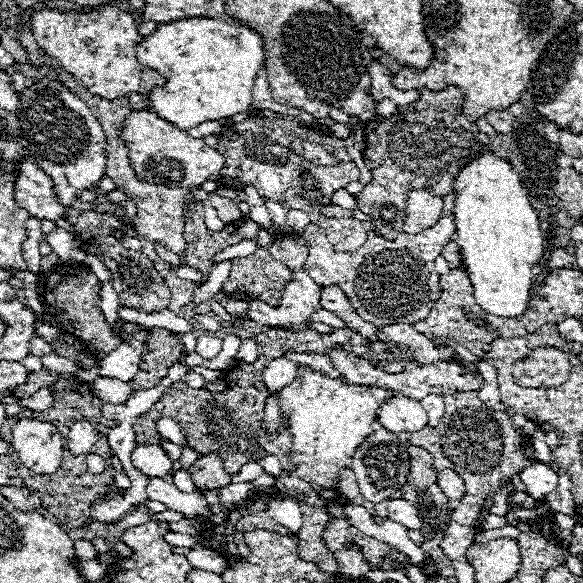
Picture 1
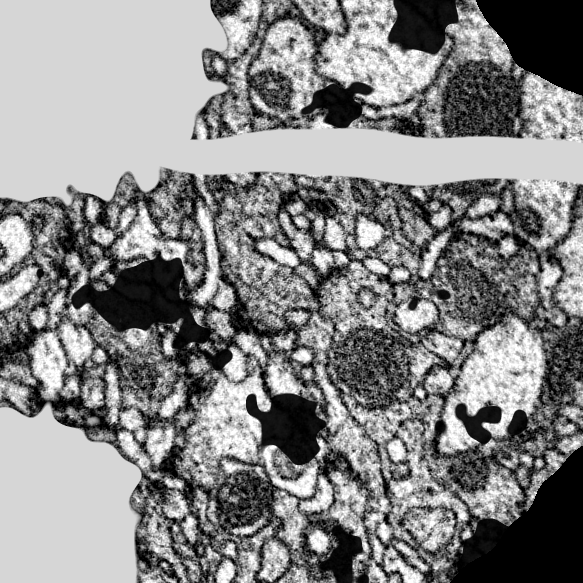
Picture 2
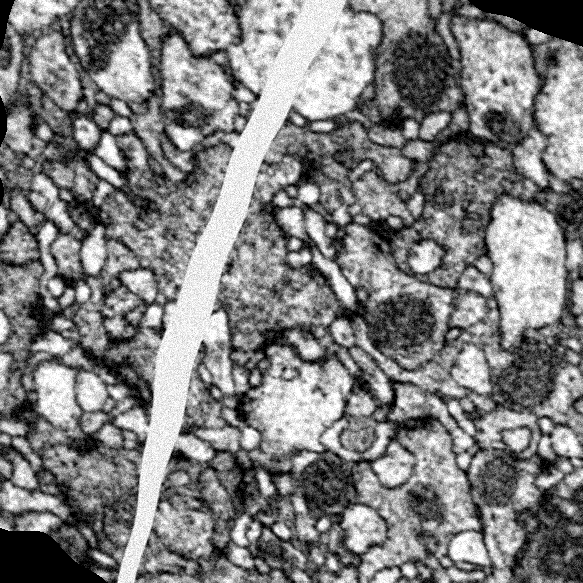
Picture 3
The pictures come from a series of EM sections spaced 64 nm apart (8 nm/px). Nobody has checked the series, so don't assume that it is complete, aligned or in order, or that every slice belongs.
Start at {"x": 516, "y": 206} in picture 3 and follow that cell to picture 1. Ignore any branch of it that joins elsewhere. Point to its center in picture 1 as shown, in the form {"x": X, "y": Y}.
{"x": 498, "y": 234}

